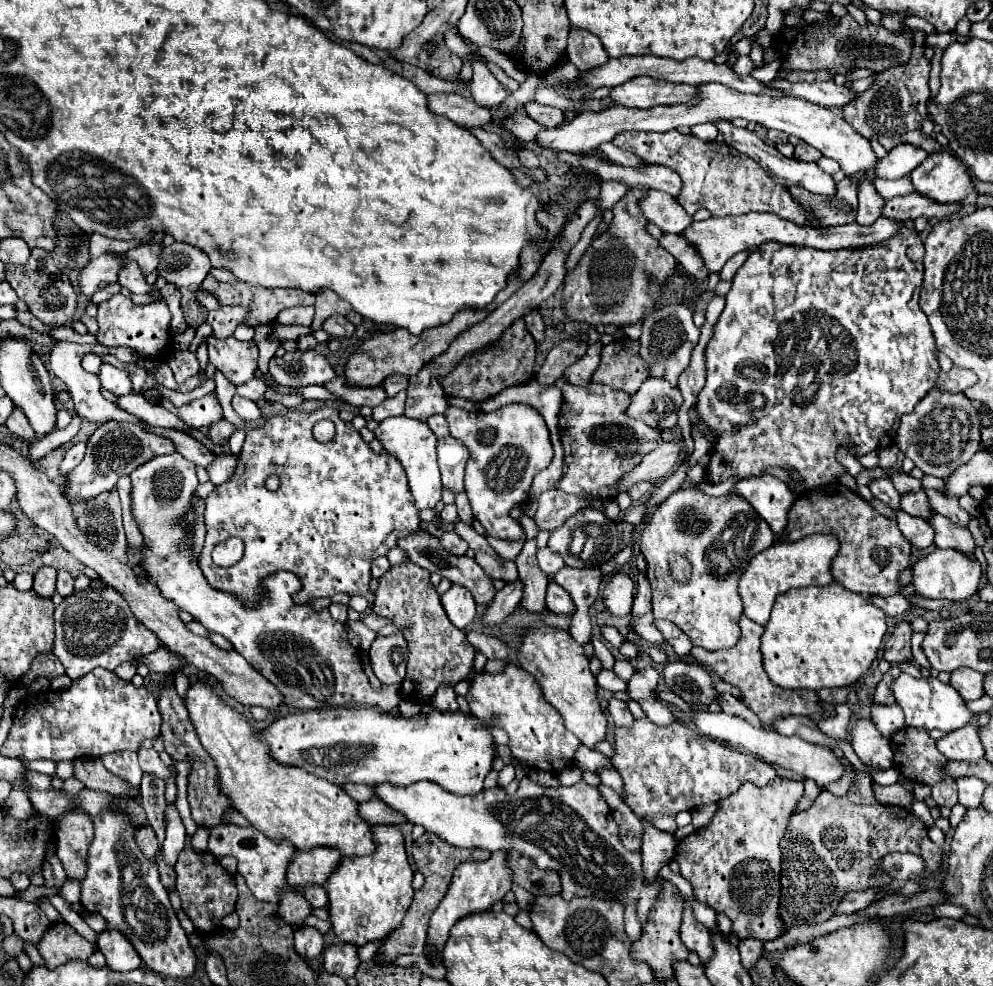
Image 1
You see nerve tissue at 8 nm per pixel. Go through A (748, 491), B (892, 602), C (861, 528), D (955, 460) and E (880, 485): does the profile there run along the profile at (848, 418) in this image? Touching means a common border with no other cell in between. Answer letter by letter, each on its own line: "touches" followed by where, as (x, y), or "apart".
A: touches (751, 476)
B: apart
C: touches (821, 486)
D: touches (909, 413)
E: apart

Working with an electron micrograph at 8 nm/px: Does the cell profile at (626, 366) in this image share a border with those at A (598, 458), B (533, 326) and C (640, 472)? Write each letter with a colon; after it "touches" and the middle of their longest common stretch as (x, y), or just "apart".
A: touches (611, 387)
B: apart
C: apart

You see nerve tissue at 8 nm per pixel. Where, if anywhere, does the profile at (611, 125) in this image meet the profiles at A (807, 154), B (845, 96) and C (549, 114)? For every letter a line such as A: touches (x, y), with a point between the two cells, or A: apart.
A: touches (812, 146)
B: touches (807, 100)
C: touches (558, 126)

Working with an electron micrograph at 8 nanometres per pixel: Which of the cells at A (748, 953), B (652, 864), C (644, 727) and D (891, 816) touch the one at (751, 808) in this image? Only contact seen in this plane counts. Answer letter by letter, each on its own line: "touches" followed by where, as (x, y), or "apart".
A: touches (752, 937)
B: touches (675, 849)
C: touches (743, 784)
D: touches (781, 871)

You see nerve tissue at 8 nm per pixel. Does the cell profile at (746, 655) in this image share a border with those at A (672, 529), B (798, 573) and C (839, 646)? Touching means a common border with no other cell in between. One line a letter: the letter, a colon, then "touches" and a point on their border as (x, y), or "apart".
A: touches (726, 648)
B: touches (753, 620)
C: touches (769, 677)

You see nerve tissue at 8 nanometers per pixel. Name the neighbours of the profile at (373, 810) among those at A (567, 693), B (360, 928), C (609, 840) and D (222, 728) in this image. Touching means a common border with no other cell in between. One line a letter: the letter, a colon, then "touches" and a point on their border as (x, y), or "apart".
A: apart
B: touches (387, 824)
C: touches (393, 808)
D: touches (363, 817)

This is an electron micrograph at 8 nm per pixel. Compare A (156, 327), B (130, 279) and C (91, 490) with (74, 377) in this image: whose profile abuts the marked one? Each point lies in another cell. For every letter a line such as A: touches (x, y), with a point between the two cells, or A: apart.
A: touches (120, 346)
B: apart
C: touches (121, 422)

